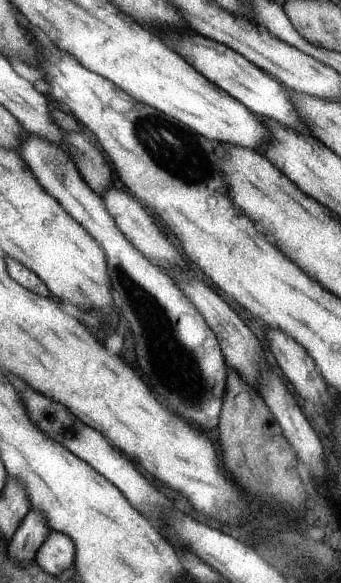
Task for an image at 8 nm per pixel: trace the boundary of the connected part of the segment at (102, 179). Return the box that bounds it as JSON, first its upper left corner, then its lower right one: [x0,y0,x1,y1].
[66,131,114,197]

